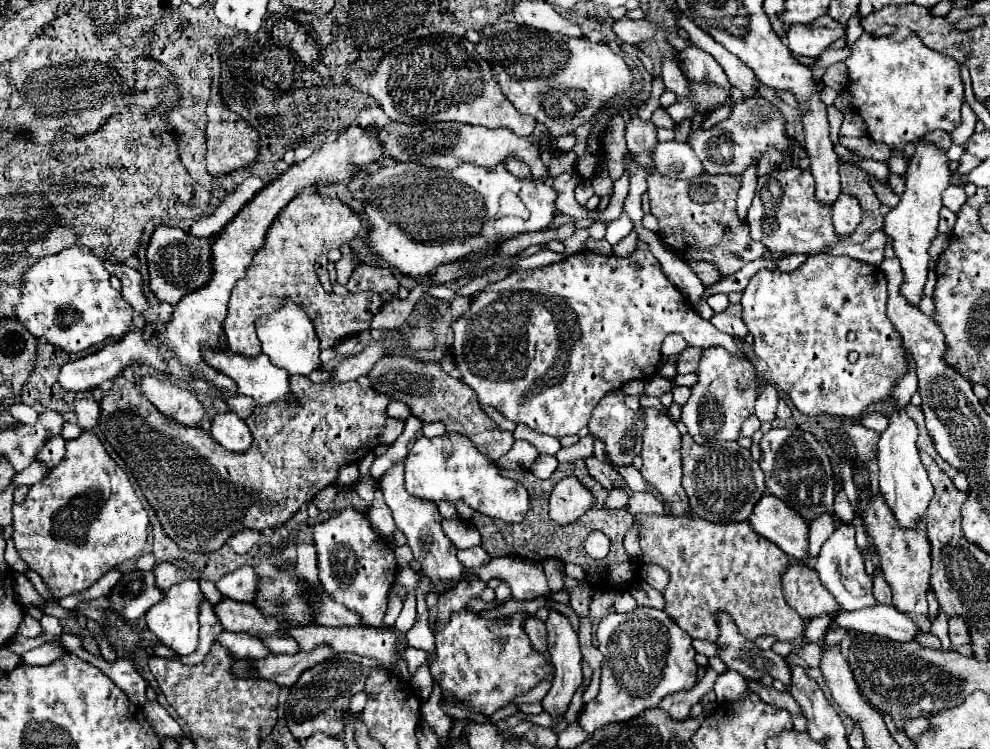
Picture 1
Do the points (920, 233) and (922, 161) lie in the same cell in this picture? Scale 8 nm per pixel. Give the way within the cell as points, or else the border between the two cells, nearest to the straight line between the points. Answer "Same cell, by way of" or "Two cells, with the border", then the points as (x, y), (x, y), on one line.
Same cell, by way of (922, 197)

